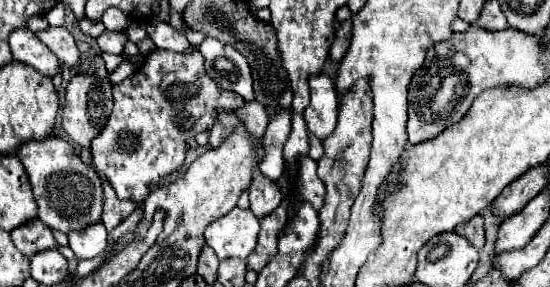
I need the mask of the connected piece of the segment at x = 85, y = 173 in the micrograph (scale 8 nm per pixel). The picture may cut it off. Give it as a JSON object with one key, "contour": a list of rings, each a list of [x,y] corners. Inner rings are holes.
{"contour":[[[48,138],[42,142],[32,140],[26,142],[16,156],[26,168],[34,198],[38,202],[38,218],[52,230],[60,230],[64,234],[80,232],[102,220],[102,178],[92,166],[78,158],[70,142],[62,138]]]}

